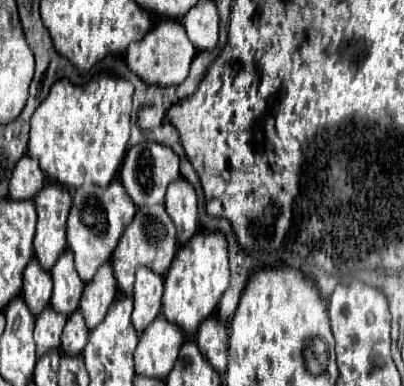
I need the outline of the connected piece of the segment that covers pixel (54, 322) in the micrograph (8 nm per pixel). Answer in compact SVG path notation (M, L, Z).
M46 306L42 310L42 314L36 318L36 328L34 328L34 342L38 356L60 348L60 334L64 324L66 316L52 310L52 306Z

